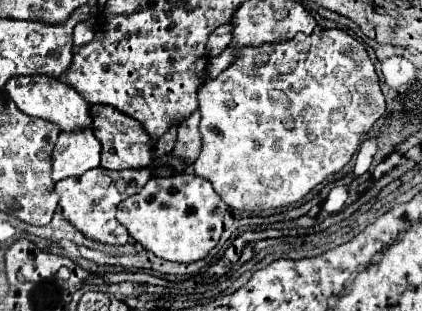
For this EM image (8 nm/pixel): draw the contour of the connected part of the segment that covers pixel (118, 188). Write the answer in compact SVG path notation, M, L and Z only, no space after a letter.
M102 167L90 169L80 177L68 177L56 183L55 191L60 195L58 205L66 221L70 221L84 237L94 239L104 245L126 245L130 243L130 235L126 227L116 221L116 207L130 195L138 193L148 179L152 177L152 169L126 169L126 171L106 171Z

